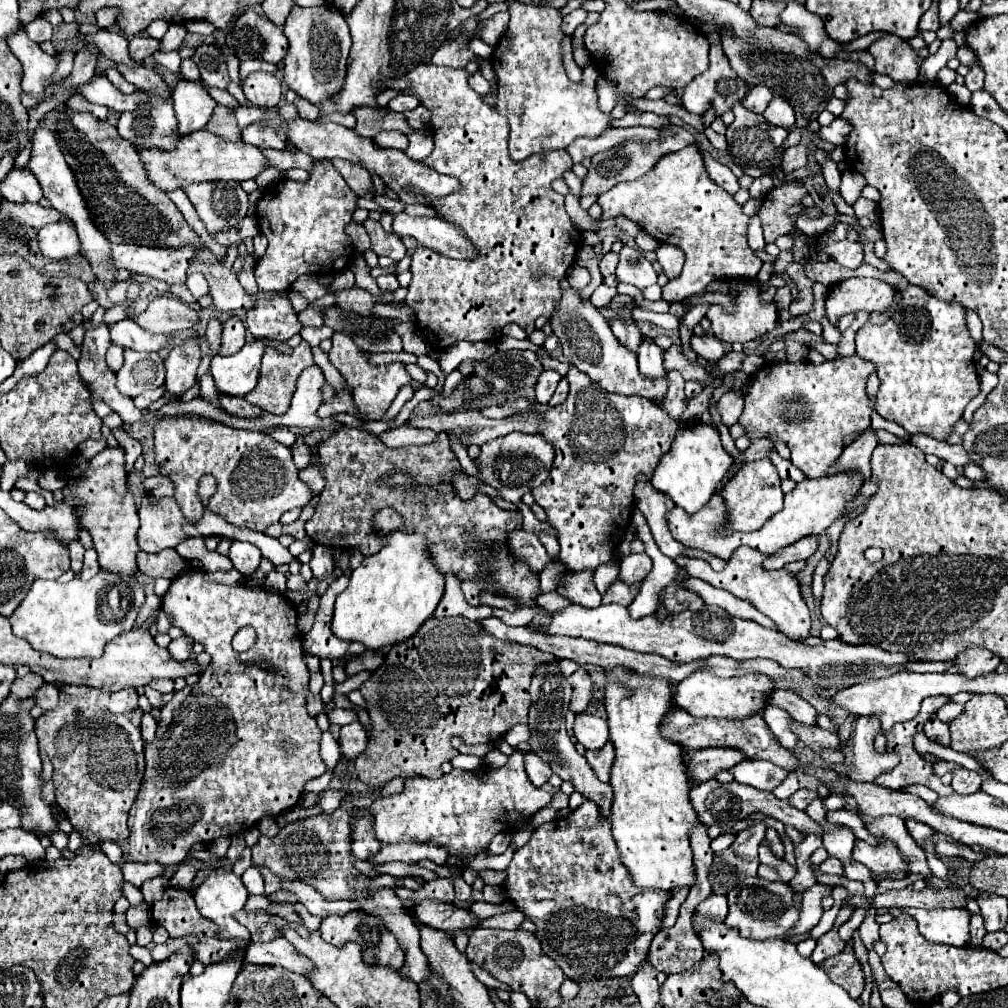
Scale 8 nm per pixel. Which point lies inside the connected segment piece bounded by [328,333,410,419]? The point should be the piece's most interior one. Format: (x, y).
(373, 388)

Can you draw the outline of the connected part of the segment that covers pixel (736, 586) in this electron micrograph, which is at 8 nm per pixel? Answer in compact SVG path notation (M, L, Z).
M740 547L740 551L732 555L726 567L718 572L713 571L709 563L702 559L677 557L674 561L690 576L700 578L718 589L730 591L732 595L752 603L758 611L762 611L766 617L770 617L778 625L778 631L798 641L800 637L806 637L810 633L810 611L800 595L798 579L794 573L784 571L784 569L782 571L762 569L764 559L768 559L768 555L760 555L760 551L752 551L750 547Z

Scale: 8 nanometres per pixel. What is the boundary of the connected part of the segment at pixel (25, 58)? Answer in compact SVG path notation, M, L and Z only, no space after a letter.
M24 27L8 39L8 45L12 53L20 59L24 65L24 79L22 79L22 89L26 93L40 93L50 85L50 75L56 71L56 59L46 55L36 41L32 41Z

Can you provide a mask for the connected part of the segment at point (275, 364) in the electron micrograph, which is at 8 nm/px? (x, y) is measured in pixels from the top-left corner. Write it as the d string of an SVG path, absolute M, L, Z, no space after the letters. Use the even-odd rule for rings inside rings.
M302 341L294 351L292 355L284 355L280 353L278 349L268 349L266 355L264 355L264 369L262 369L262 375L260 375L260 381L256 385L256 389L252 393L248 393L244 399L256 407L260 407L262 411L268 411L268 413L274 413L274 415L284 415L288 409L290 409L290 399L294 395L294 389L296 389L296 379L298 375L310 367L314 361L312 361L312 351L310 351L310 345L306 341Z

